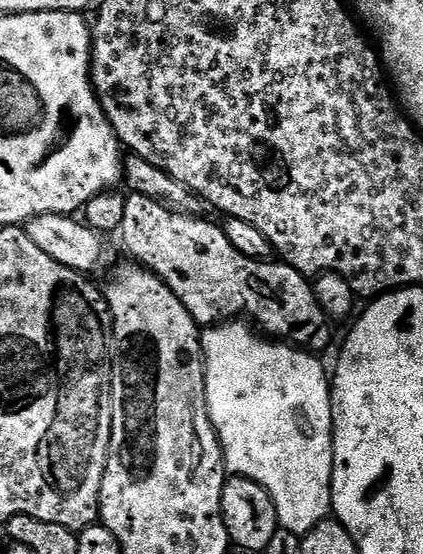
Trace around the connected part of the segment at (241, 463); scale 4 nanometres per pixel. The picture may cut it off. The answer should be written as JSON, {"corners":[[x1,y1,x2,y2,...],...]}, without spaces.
{"corners":[[229,321,207,328,201,334,200,348,204,354,204,380,206,381,208,416,214,425,216,435,220,439,220,448,224,454,227,474,232,477,249,479,258,485,262,485,262,489,266,489,266,493,270,493,270,501,274,501,277,524,283,530,295,535,301,537,309,535,319,523,324,522,332,515,332,388,329,372,327,370,324,372,323,365,316,360,319,358,313,352,301,349,296,345,289,345,284,341,273,341,271,338,257,333,244,321]]}

